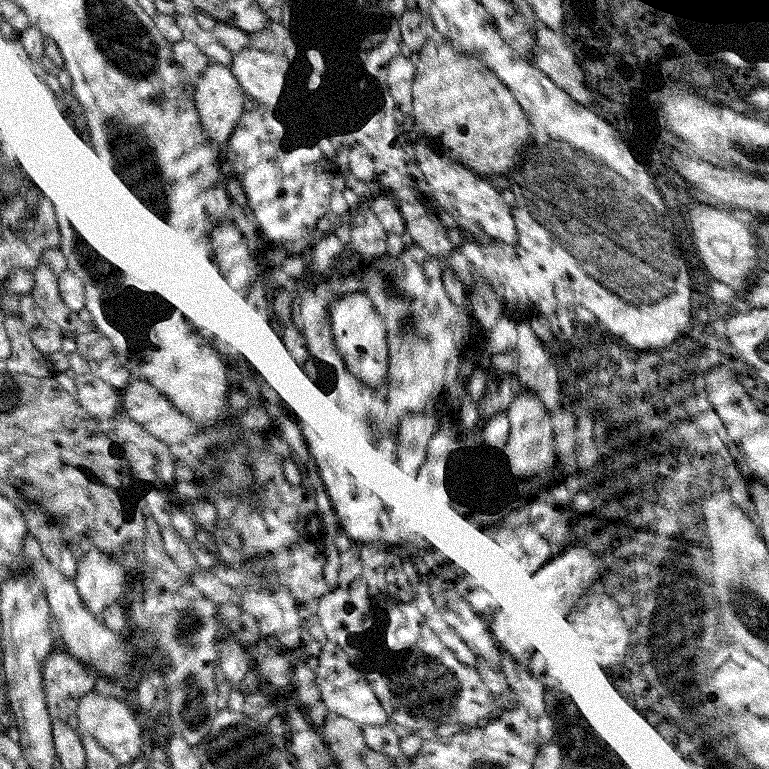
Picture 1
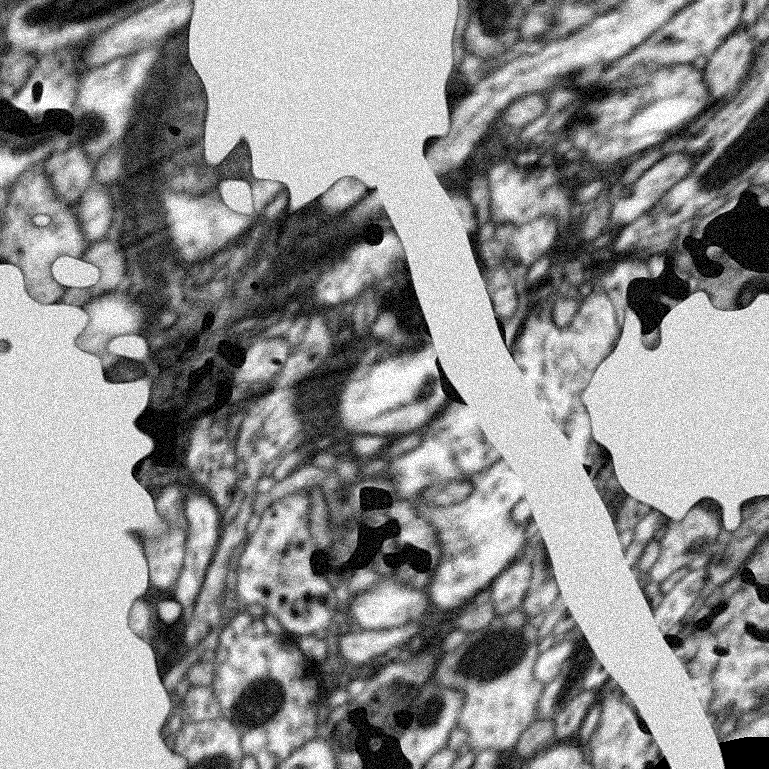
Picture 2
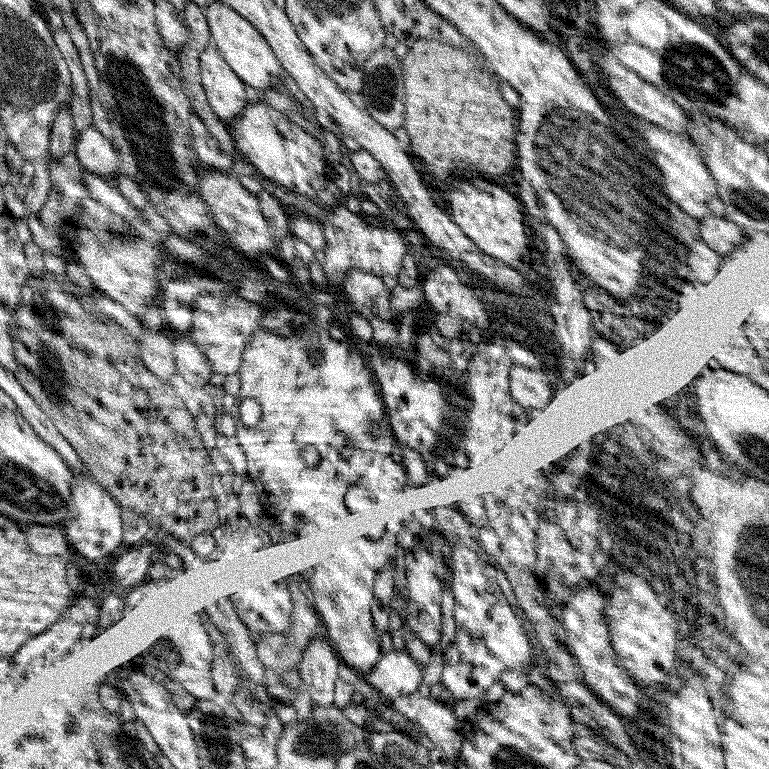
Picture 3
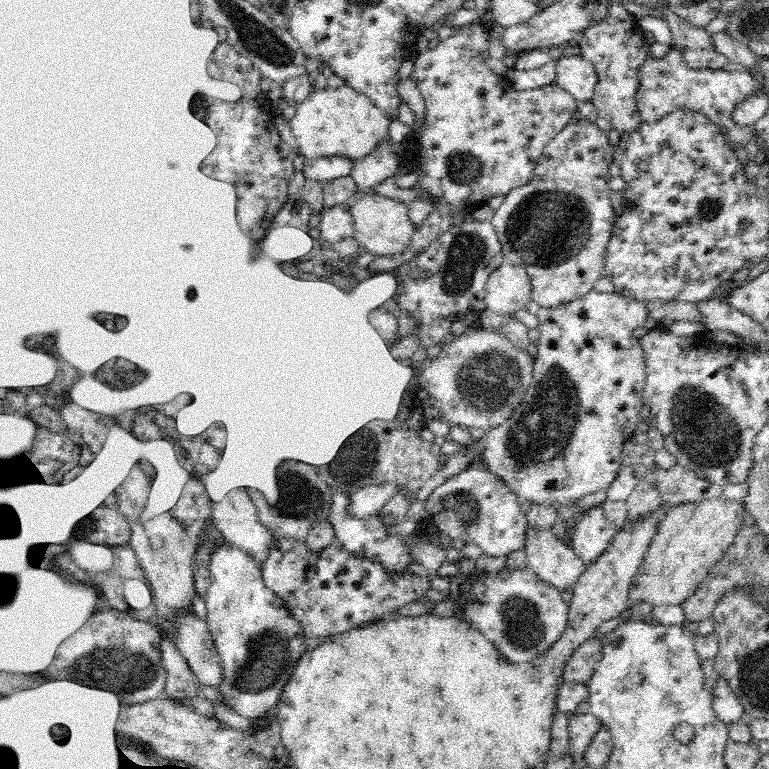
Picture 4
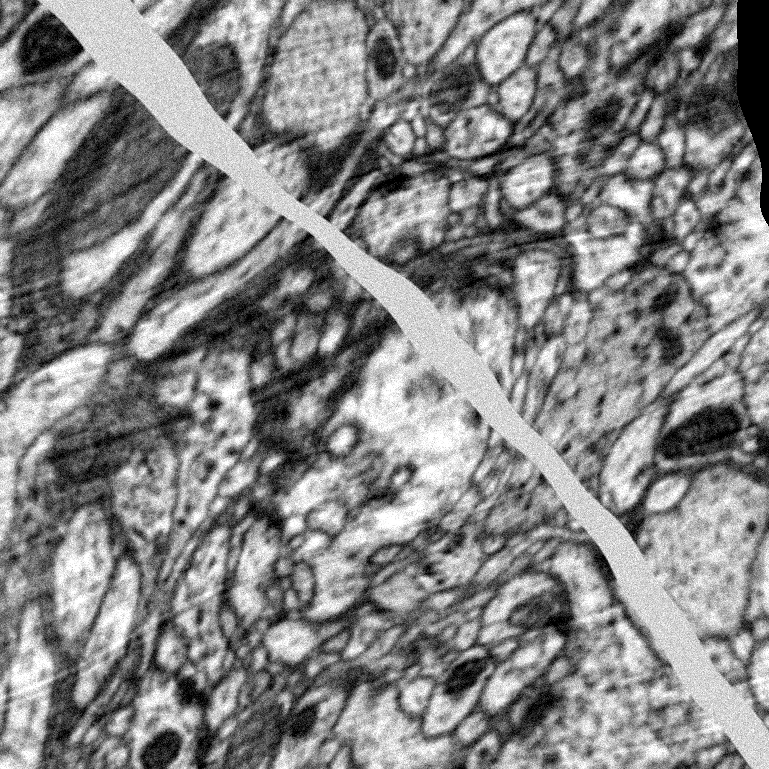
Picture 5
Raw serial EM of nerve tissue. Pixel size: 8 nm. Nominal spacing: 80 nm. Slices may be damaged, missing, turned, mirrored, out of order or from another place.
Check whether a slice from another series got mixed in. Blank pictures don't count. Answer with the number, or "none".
4

